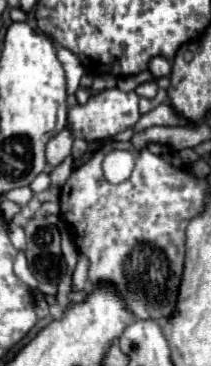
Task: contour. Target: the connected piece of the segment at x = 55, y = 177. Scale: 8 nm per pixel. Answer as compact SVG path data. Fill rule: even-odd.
M67 157L59 167L51 169L51 173L49 173L49 175L51 175L51 183L53 183L55 187L61 187L61 185L67 181L67 177L69 177L71 167L73 167L73 159Z

